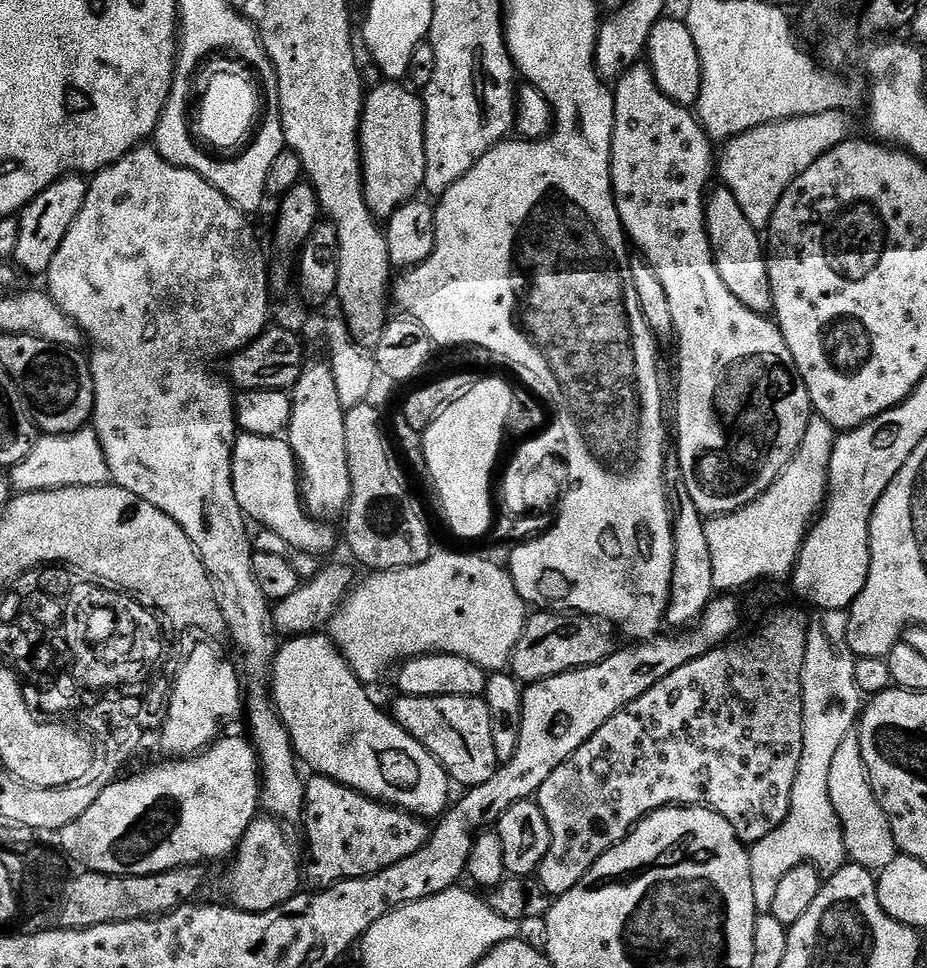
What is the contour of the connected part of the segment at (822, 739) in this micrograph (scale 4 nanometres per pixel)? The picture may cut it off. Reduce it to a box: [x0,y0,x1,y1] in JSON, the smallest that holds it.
[748,610,862,914]

